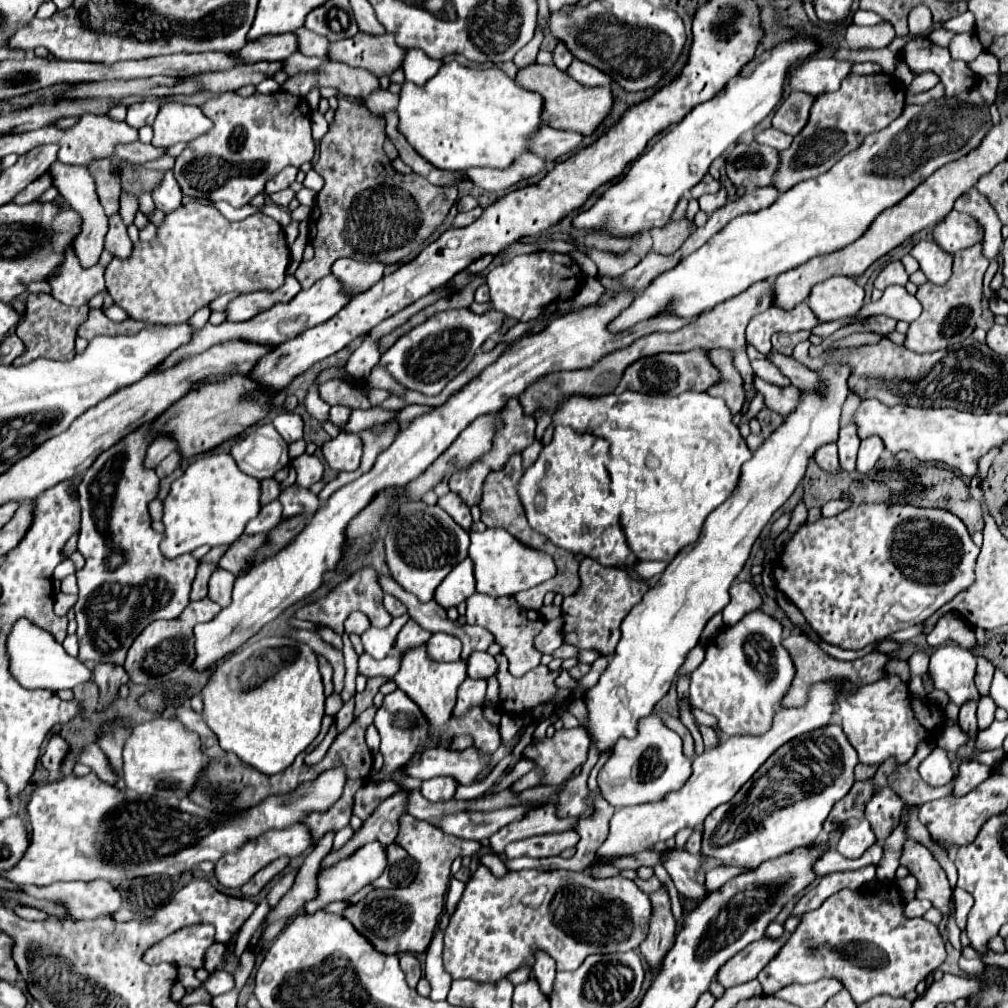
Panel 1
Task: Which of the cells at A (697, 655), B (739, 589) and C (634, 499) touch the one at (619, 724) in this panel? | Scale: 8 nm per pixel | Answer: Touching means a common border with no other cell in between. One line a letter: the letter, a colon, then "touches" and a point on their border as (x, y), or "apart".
A: touches (686, 656)
B: touches (729, 596)
C: touches (713, 509)

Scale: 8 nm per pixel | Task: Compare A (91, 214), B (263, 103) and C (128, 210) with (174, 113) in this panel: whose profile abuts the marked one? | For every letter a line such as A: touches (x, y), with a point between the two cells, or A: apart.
A: apart
B: touches (207, 129)
C: apart

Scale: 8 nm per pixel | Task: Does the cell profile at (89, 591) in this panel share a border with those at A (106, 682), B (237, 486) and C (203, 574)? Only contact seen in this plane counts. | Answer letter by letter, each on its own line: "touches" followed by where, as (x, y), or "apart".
A: touches (110, 663)
B: touches (166, 556)
C: touches (193, 581)

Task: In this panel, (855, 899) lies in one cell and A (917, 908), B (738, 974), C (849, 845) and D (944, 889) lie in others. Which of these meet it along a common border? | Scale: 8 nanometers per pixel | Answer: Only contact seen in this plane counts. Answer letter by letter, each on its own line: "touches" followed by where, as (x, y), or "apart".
A: touches (909, 917)
B: touches (772, 958)
C: apart
D: touches (938, 932)

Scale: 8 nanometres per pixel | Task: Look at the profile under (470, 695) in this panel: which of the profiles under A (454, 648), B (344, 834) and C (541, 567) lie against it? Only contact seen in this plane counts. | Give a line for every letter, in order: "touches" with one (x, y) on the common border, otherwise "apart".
A: apart
B: apart
C: apart

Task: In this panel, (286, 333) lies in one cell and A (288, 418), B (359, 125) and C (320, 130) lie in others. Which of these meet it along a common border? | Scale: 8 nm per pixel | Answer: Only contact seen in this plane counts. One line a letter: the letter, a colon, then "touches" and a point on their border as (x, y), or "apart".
A: apart
B: touches (315, 281)
C: apart

